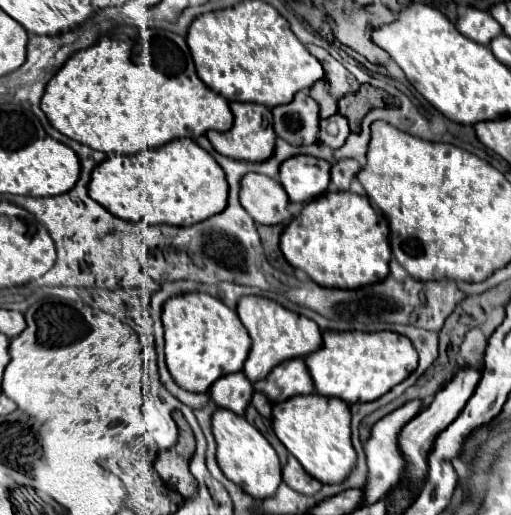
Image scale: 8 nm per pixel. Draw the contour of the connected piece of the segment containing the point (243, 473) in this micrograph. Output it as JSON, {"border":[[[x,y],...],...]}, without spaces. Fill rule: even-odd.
{"border":[[[216,409],[212,415],[212,431],[218,443],[218,467],[222,473],[238,483],[246,493],[254,499],[268,499],[276,493],[278,485],[282,483],[280,475],[280,461],[272,445],[262,437],[262,433],[250,425],[242,415],[236,415],[228,409]]]}

